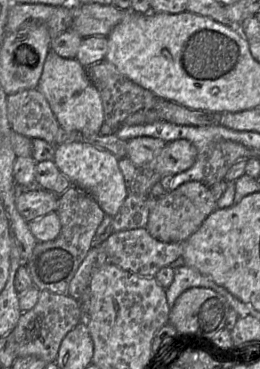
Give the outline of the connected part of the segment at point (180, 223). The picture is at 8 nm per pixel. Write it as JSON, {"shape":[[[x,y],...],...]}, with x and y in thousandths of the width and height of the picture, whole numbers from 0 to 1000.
{"shape":[[[769,491],[715,493],[673,515],[588,542],[562,621],[588,645],[619,656],[712,656],[831,566],[835,545],[808,504]]]}

